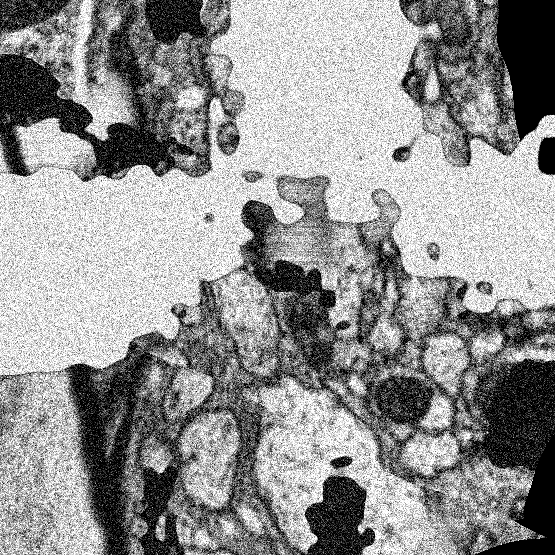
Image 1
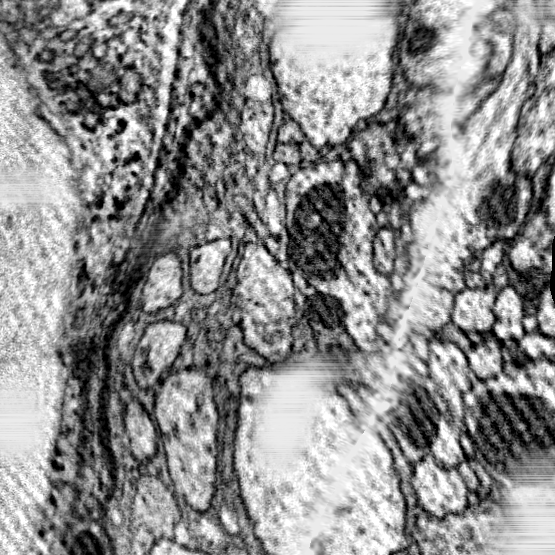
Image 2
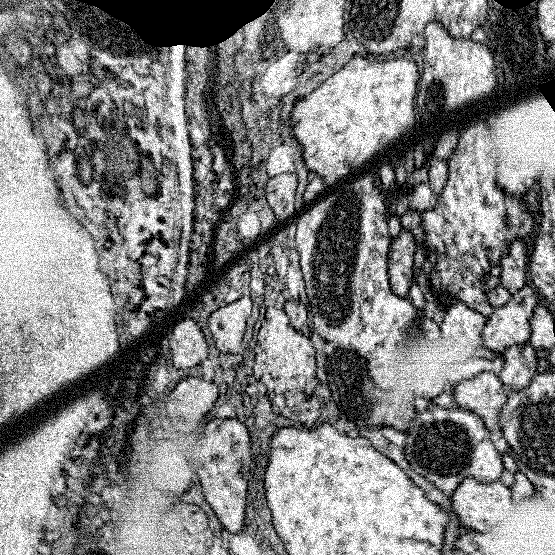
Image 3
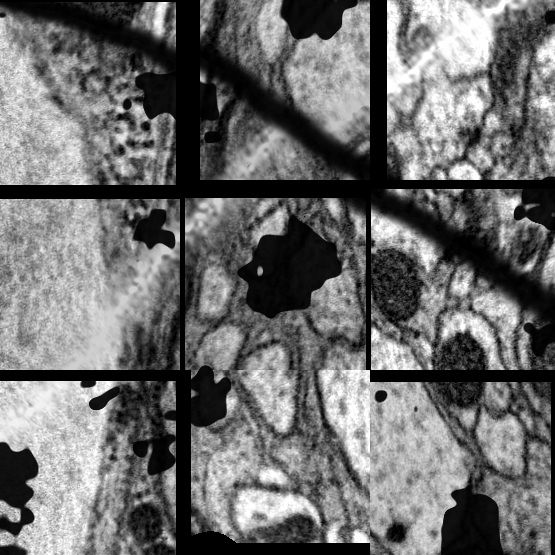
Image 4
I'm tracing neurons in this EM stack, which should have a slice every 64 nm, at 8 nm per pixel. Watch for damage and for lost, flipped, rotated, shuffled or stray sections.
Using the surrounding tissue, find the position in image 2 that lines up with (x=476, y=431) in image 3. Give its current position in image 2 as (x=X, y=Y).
(x=441, y=406)

